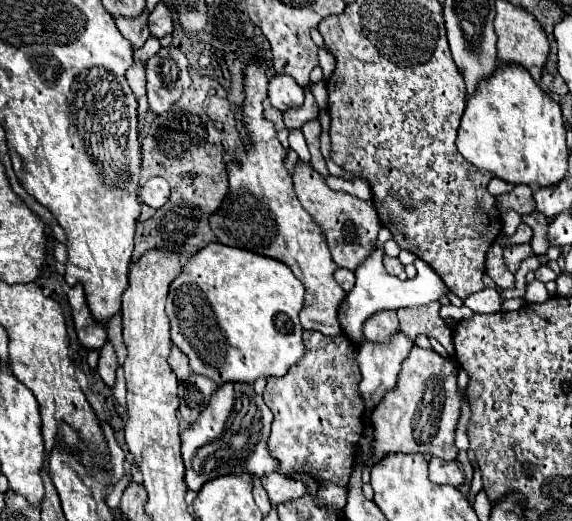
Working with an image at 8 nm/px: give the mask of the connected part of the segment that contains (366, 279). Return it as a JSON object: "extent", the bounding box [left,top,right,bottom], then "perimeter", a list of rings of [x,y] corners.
{"extent":[339,248,449,344],"perimeter":[[[373,248],[371,254],[367,256],[367,260],[363,260],[357,268],[355,268],[355,288],[351,292],[347,292],[347,296],[343,298],[341,306],[339,306],[339,324],[343,334],[359,344],[363,340],[363,322],[379,312],[379,310],[399,310],[399,308],[409,308],[409,306],[427,306],[431,302],[437,302],[441,296],[445,296],[449,292],[449,288],[443,284],[443,280],[437,276],[437,272],[423,260],[417,260],[417,276],[413,280],[399,280],[391,274],[387,274],[385,266],[383,266],[383,248]]]}

